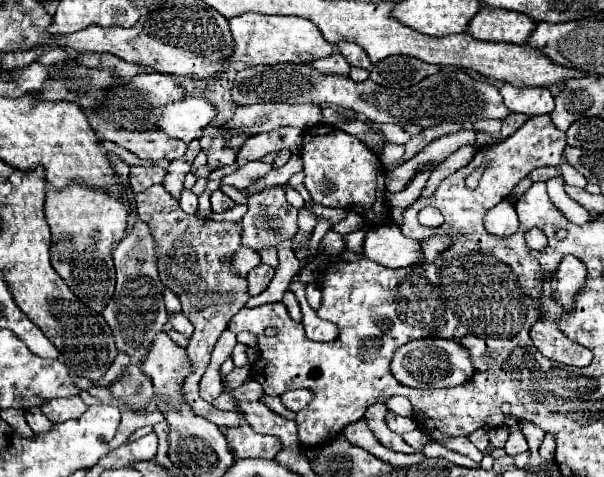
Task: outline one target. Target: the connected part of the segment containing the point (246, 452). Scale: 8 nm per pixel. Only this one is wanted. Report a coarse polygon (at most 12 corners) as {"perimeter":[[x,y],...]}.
{"perimeter":[[245,415],[227,427],[235,459],[273,459],[281,449],[275,435],[253,431]]}

